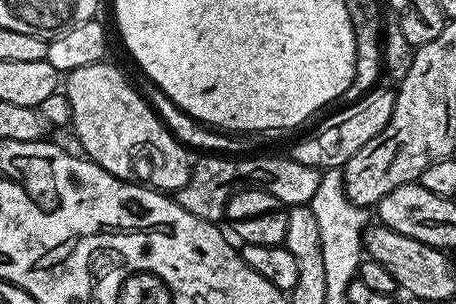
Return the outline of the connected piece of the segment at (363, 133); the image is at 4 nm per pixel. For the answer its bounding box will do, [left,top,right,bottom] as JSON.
[289,85,395,173]

